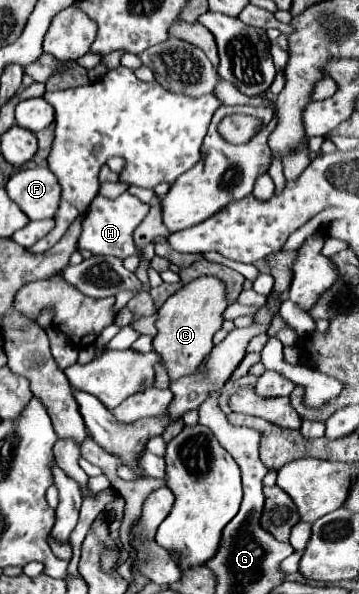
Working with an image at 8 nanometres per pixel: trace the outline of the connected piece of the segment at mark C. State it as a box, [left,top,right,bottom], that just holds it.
[153,276,225,380]

